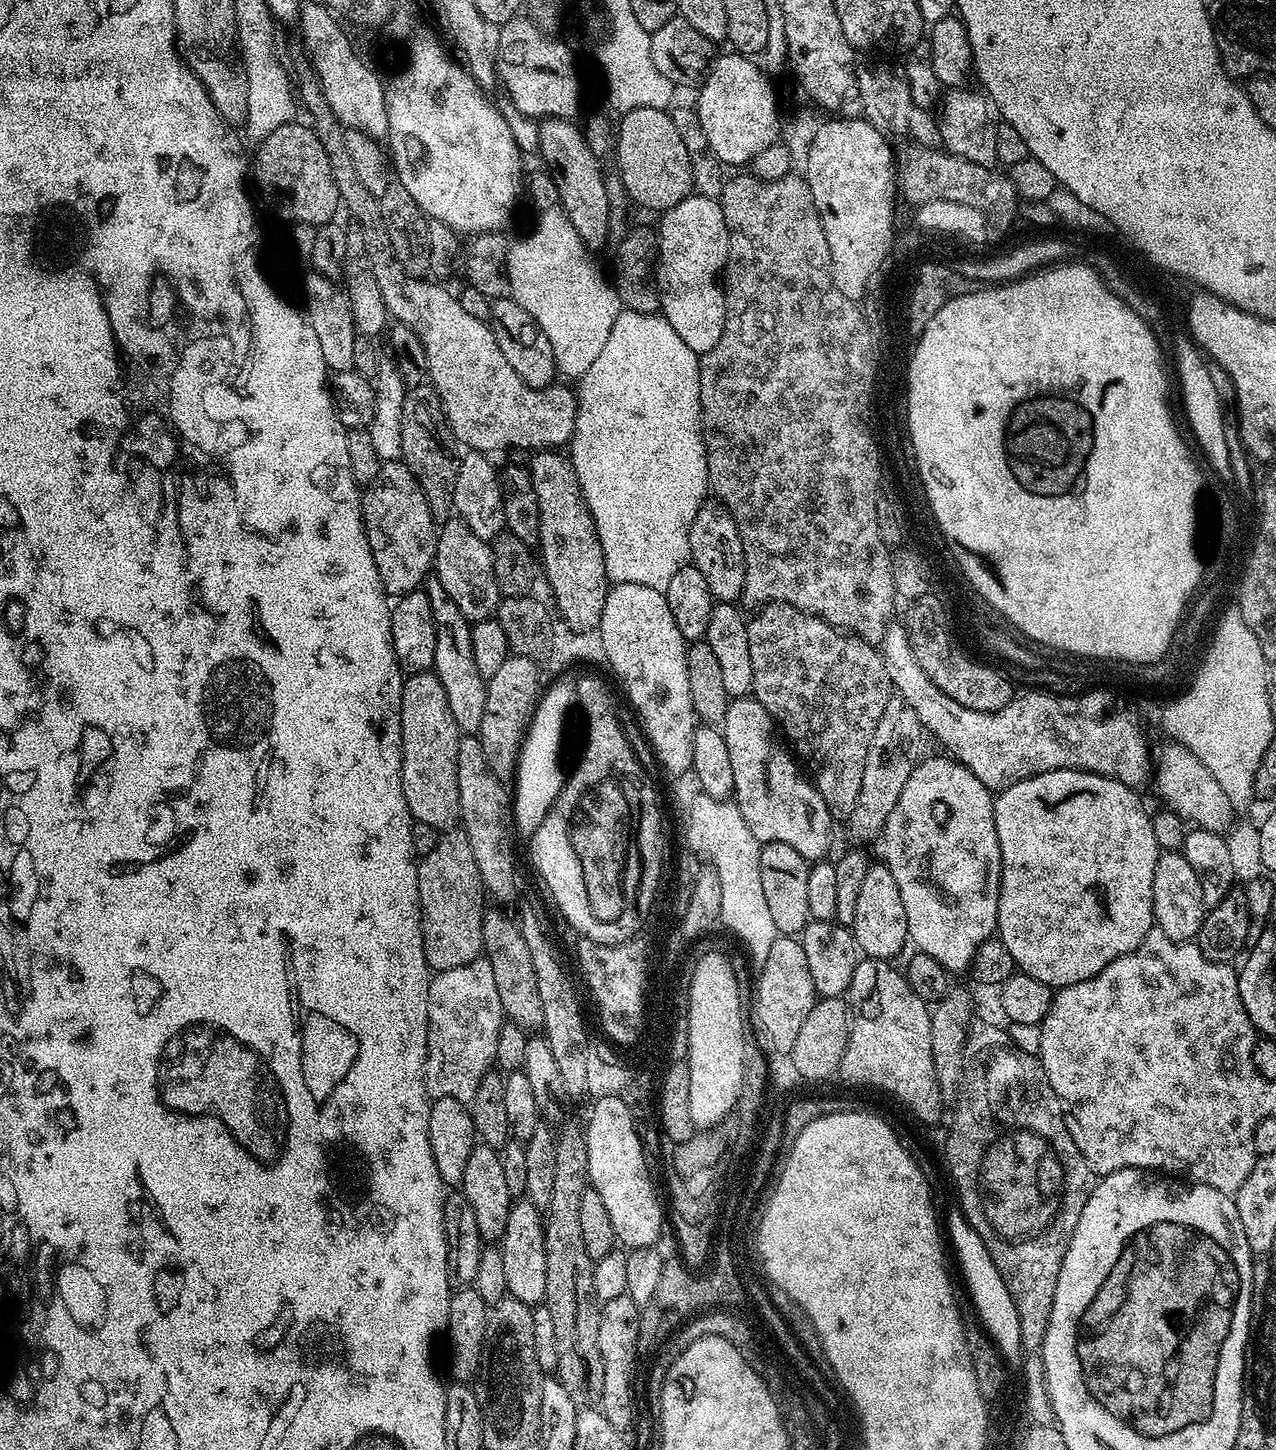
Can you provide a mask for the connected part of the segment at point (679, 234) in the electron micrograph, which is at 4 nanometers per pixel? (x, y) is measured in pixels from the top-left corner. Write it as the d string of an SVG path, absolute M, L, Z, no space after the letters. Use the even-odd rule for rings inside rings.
M702 195L688 196L678 206L659 217L658 227L658 267L654 272L654 283L660 297L660 312L666 322L690 350L703 354L718 342L724 329L724 289L722 273L728 263L728 227L720 209L719 199Z

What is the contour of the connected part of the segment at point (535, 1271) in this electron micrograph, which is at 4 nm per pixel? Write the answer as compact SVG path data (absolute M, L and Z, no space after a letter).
M527 1198L513 1199L509 1217L506 1218L506 1230L498 1247L502 1254L502 1270L506 1270L508 1295L529 1306L543 1305L546 1294L546 1238L544 1216L534 1202Z

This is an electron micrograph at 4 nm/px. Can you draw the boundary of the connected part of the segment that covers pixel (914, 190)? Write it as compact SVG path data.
M919 142L908 144L894 156L896 168L903 171L899 192L903 200L916 205L924 198L947 197L947 202L977 204L991 212L989 225L993 229L1008 228L1018 216L1018 197L1011 180L995 167L987 168L966 162L966 158L952 156L943 150L924 148Z

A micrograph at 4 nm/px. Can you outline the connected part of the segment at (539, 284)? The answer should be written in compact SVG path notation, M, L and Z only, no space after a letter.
M540 220L528 236L513 243L508 249L508 290L510 296L522 310L530 314L530 318L541 328L542 334L549 339L554 353L557 371L570 376L573 380L584 376L591 363L598 358L600 351L606 346L606 338L610 334L615 318L621 312L620 296L615 287L606 279L606 272L592 261L593 253L585 247L574 226L567 222L548 224Z

